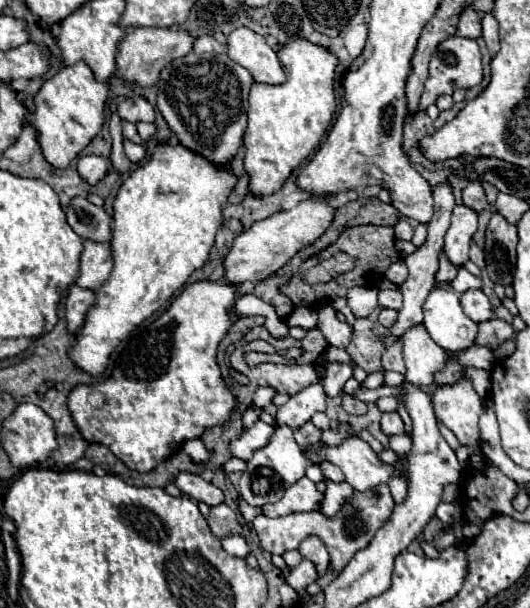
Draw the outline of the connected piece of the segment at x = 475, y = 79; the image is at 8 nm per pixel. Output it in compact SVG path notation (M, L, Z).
M449 36L447 40L443 40L435 54L431 56L431 64L429 64L429 78L425 82L425 90L421 94L419 100L419 110L425 110L429 104L435 104L435 98L439 94L453 94L453 90L457 88L471 88L477 86L483 78L483 68L481 68L481 52L479 52L479 44L471 38L463 38L463 36Z

